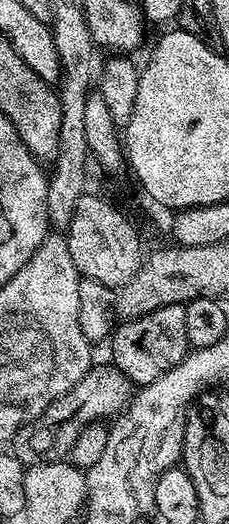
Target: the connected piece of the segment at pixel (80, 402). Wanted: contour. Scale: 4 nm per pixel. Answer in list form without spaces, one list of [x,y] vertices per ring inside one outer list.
[[[113,365],[95,366],[71,391],[64,393],[64,397],[52,401],[52,405],[48,405],[48,409],[40,418],[26,424],[18,432],[17,458],[26,465],[65,460],[70,454],[72,445],[76,445],[76,437],[80,437],[80,433],[89,423],[109,420],[109,415],[111,417],[121,415],[131,398],[132,384],[124,373],[120,373]]]

